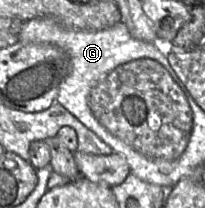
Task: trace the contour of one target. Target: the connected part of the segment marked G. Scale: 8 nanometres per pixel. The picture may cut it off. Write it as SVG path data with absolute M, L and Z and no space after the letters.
M49 17L35 18L25 21L17 33L19 42L29 44L48 43L61 48L70 58L70 71L60 84L56 102L76 117L83 125L94 132L103 142L113 149L113 153L125 156L124 149L131 146L112 135L103 127L92 114L88 105L90 91L97 86L117 66L142 58L149 58L159 62L169 72L173 80L188 92L185 85L171 68L166 48L160 42L144 42L134 39L125 23L116 23L110 28L99 31L73 30L61 25Z

